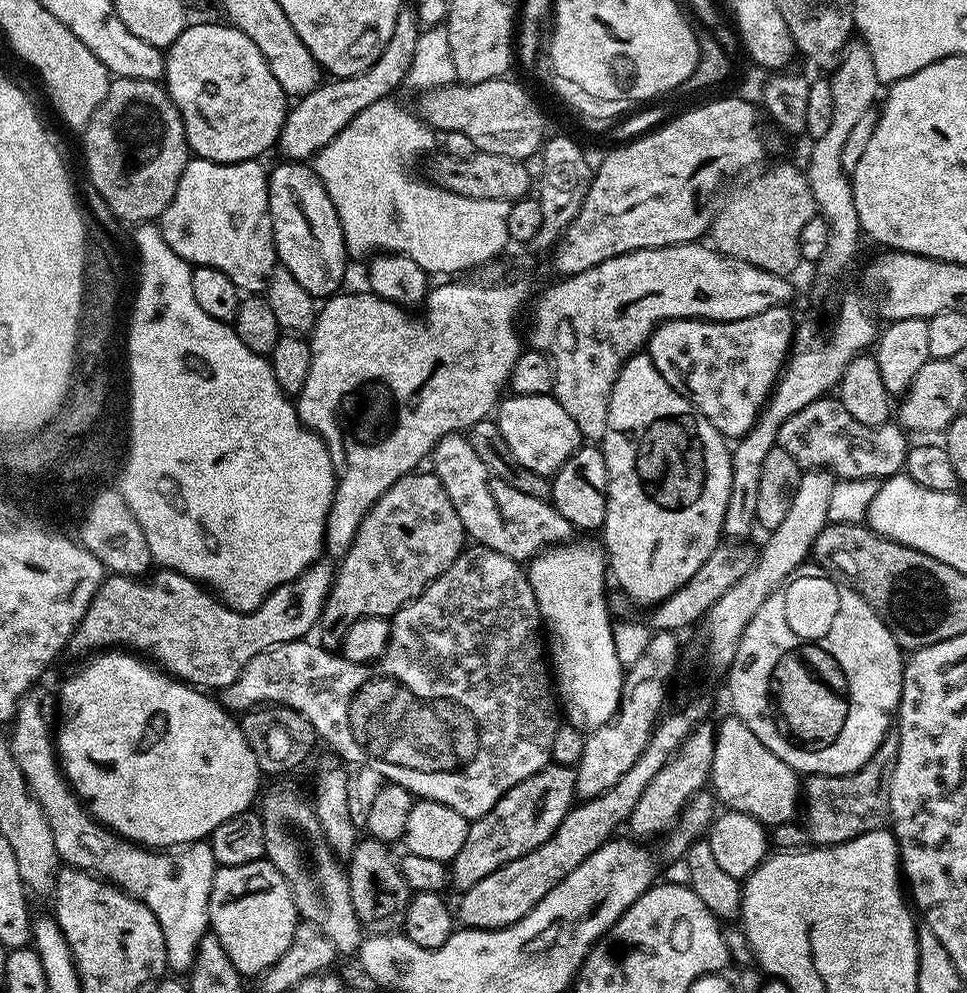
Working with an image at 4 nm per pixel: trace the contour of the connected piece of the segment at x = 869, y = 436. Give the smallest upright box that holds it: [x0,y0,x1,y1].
[776,398,910,480]

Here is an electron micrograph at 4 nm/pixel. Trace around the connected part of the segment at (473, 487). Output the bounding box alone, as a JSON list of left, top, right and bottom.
[430,433,574,562]

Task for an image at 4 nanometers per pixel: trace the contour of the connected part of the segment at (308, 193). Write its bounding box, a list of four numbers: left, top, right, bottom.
[268,162,350,298]

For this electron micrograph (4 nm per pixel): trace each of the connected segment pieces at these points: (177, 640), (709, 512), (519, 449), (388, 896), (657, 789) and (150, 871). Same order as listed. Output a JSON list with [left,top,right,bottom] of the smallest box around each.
[[71,563,334,690],[602,354,732,606],[496,395,582,477],[346,838,410,934],[626,723,716,838],[10,698,218,974]]

